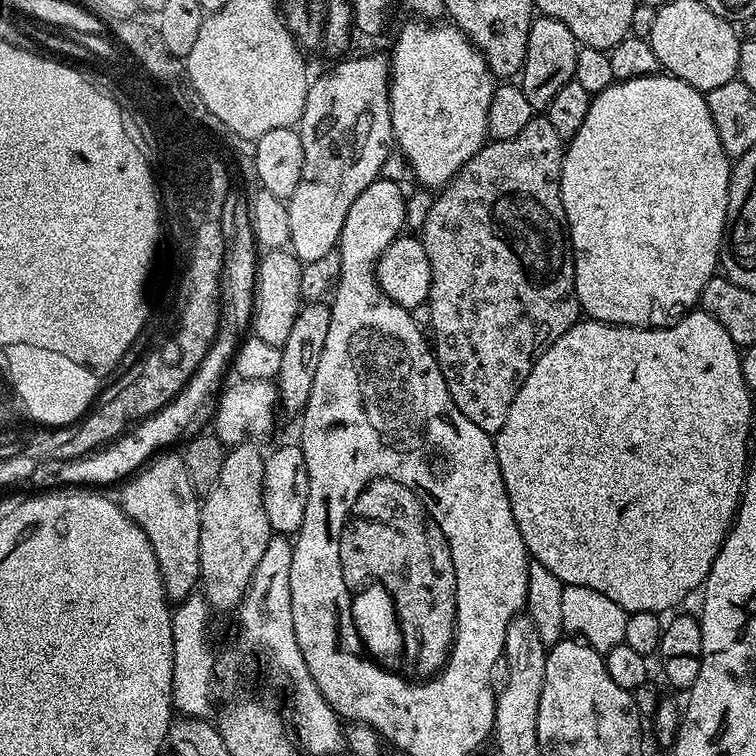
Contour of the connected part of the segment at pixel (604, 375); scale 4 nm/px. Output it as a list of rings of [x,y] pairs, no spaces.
[[[693,310],[687,316],[683,316],[677,324],[671,324],[668,328],[632,328],[629,324],[605,324],[603,319],[591,319],[581,319],[570,330],[566,330],[566,334],[562,334],[562,338],[558,338],[558,342],[554,342],[534,362],[526,382],[522,382],[518,394],[514,394],[514,402],[510,402],[510,410],[506,414],[506,422],[502,426],[502,430],[495,433],[498,466],[502,470],[502,478],[506,486],[506,494],[510,498],[510,510],[514,514],[514,522],[522,534],[522,542],[528,547],[529,557],[533,561],[541,563],[546,570],[550,570],[550,573],[556,575],[563,585],[573,584],[574,586],[586,586],[590,590],[598,590],[602,594],[606,594],[606,598],[610,598],[610,602],[618,602],[618,606],[622,606],[624,611],[629,614],[634,612],[645,614],[664,612],[667,608],[682,603],[695,588],[697,591],[703,585],[704,580],[710,574],[710,566],[714,566],[714,558],[724,544],[724,539],[727,538],[732,522],[736,518],[736,509],[740,507],[740,497],[744,490],[744,478],[750,459],[748,435],[752,432],[753,393],[742,378],[741,349],[734,342],[734,338],[730,338],[730,334],[726,334],[726,330],[722,330],[722,326],[718,322],[714,322],[714,318],[709,312]]]

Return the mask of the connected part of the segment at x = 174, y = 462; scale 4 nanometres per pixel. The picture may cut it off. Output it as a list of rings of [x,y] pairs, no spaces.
[[[160,454],[155,457],[145,467],[143,470],[137,471],[135,475],[131,477],[123,485],[124,493],[121,494],[121,496],[118,496],[119,503],[122,505],[123,510],[127,516],[129,516],[132,521],[140,529],[144,531],[146,534],[146,538],[150,542],[150,546],[154,550],[154,554],[156,555],[156,561],[158,562],[158,566],[160,567],[160,573],[162,574],[162,582],[164,583],[164,595],[168,597],[169,601],[172,602],[179,602],[181,600],[184,600],[190,595],[193,595],[197,591],[198,585],[201,583],[200,579],[200,510],[202,507],[201,501],[198,499],[196,500],[196,492],[194,489],[194,481],[190,477],[188,477],[188,471],[186,470],[186,466],[184,465],[184,458],[183,455],[176,454],[176,456],[164,456],[168,454]]]

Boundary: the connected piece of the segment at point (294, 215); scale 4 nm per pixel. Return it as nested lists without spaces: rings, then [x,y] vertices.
[[[351,56],[309,83],[306,106],[300,115],[298,131],[304,155],[302,178],[298,178],[298,186],[294,186],[294,194],[287,197],[286,205],[290,251],[304,264],[325,257],[339,245],[344,219],[350,206],[354,206],[354,198],[358,198],[366,186],[381,179],[382,166],[394,148],[388,101],[389,61],[380,56]]]

